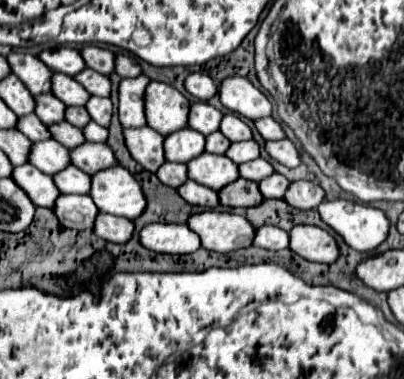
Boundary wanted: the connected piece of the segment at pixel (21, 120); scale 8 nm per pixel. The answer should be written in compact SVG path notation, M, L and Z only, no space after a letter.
M32 113L32 115L24 115L18 117L16 129L20 129L30 141L40 141L40 139L50 139L48 135L48 127Z

